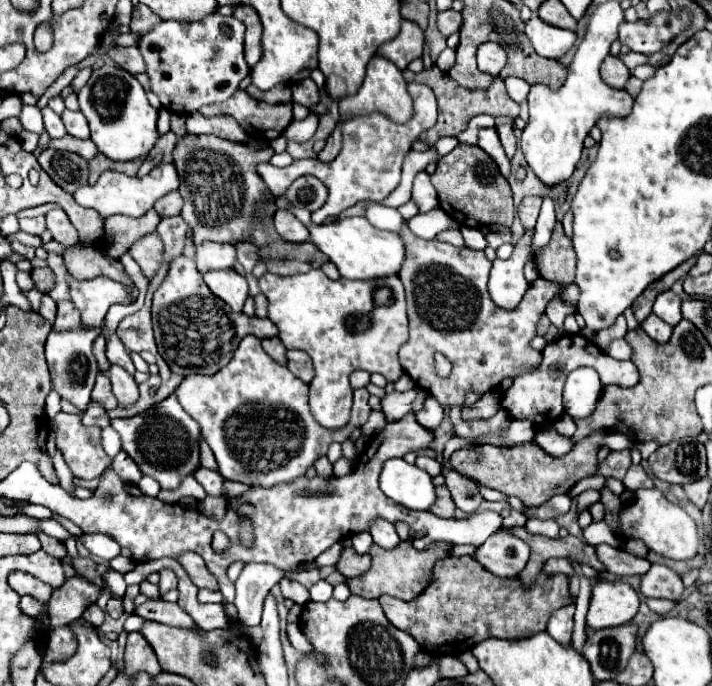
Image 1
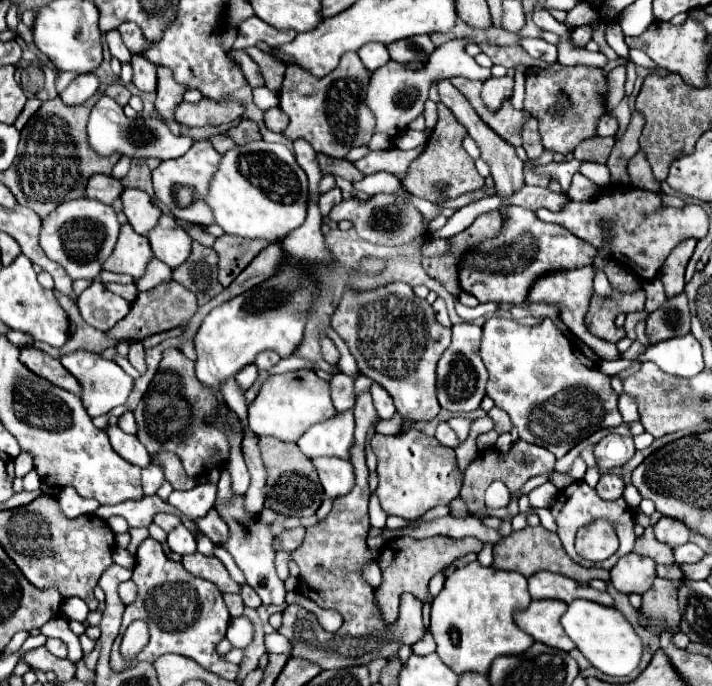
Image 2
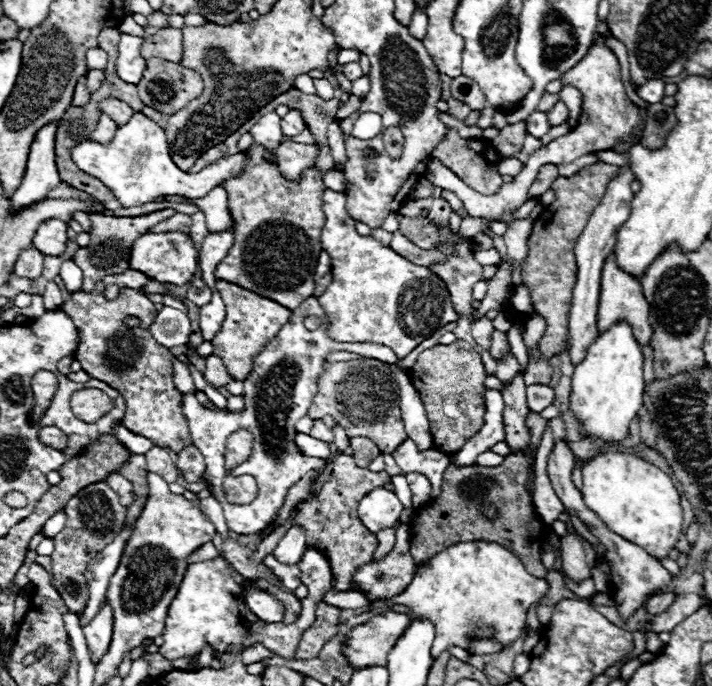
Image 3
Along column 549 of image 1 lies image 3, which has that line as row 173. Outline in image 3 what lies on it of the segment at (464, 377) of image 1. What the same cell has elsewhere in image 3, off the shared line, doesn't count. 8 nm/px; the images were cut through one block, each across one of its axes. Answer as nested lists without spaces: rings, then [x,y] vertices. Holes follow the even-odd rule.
[[[284,142],[278,148],[278,170],[286,180],[298,180],[304,168],[312,168],[316,164],[318,144],[298,144]]]

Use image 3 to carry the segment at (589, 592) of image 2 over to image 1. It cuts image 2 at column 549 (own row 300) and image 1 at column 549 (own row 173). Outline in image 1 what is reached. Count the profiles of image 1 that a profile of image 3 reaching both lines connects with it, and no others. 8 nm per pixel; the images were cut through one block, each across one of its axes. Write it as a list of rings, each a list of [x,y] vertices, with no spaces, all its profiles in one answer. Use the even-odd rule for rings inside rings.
[[[568,604],[550,616],[546,630],[556,642],[560,642],[562,646],[570,646],[572,626],[574,626],[574,604]]]

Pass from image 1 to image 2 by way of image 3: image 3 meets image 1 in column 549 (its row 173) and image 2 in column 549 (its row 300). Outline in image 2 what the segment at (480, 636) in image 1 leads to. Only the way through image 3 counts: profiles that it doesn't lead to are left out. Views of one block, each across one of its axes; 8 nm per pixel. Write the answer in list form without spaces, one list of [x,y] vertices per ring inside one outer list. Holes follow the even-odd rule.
[[[526,526],[524,530],[512,532],[508,538],[504,538],[502,542],[498,542],[494,546],[494,566],[500,570],[516,570],[522,576],[532,576],[534,572],[540,570],[548,570],[548,572],[560,572],[568,578],[574,578],[576,582],[590,582],[594,578],[600,578],[604,582],[610,580],[610,574],[606,570],[598,570],[598,568],[584,568],[580,564],[576,564],[560,546],[560,538],[556,538],[556,534],[548,532],[542,526]],[[500,554],[504,558],[500,558]]]

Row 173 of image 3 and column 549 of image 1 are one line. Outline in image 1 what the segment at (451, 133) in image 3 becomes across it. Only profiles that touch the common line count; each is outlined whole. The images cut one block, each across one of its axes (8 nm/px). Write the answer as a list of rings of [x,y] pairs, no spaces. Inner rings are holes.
[[[596,430],[588,438],[582,438],[574,448],[564,456],[550,456],[536,442],[524,442],[510,448],[496,446],[478,446],[468,450],[458,450],[450,456],[450,466],[462,476],[476,480],[486,488],[494,488],[498,492],[506,492],[508,496],[520,498],[526,506],[540,506],[554,494],[566,494],[578,480],[584,476],[592,476],[598,464],[598,450],[606,430]]]

